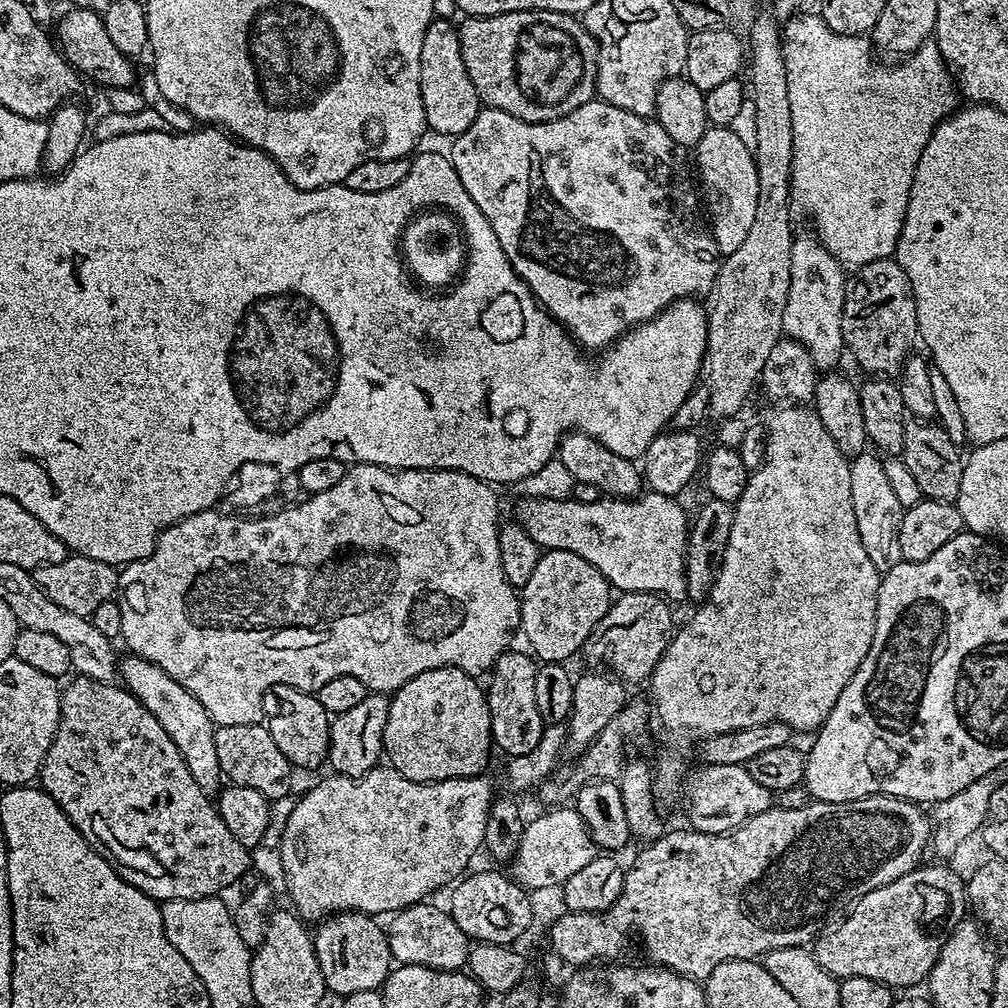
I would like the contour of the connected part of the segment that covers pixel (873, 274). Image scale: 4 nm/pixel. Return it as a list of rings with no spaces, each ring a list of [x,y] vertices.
[[[889,258],[870,262],[855,269],[856,276],[844,285],[842,334],[845,349],[868,374],[880,378],[899,377],[900,368],[913,355],[912,343],[917,343],[916,300],[912,296],[906,270]]]

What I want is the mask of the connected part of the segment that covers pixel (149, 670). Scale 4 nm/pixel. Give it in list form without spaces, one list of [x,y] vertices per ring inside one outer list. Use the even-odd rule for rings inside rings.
[[[121,655],[118,660],[118,676],[123,687],[136,696],[138,702],[142,702],[142,706],[146,706],[146,710],[158,718],[162,730],[170,734],[170,742],[178,746],[178,754],[182,754],[182,762],[186,762],[186,770],[190,770],[198,790],[202,790],[209,798],[215,797],[222,787],[218,749],[214,747],[214,734],[218,726],[210,714],[206,714],[206,706],[202,706],[202,702],[198,702],[198,698],[194,698],[186,686],[174,682],[174,678],[170,678],[162,666],[144,660],[141,656]]]

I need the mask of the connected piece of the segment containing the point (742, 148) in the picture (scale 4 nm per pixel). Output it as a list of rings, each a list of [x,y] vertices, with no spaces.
[[[710,126],[694,149],[694,164],[715,244],[721,255],[734,253],[742,246],[757,209],[758,178],[755,155],[751,147],[742,142],[738,134],[734,134],[731,127]]]

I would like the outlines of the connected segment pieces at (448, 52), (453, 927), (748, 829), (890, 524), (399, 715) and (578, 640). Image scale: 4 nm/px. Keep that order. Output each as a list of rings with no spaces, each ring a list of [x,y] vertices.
[[[434,18],[422,38],[422,62],[420,63],[420,85],[424,122],[440,136],[461,136],[474,122],[481,110],[480,95],[466,74],[466,62],[462,62],[462,42],[457,25],[448,18]]]
[[[433,902],[411,904],[391,917],[392,925],[387,925],[388,945],[392,959],[397,965],[417,964],[427,968],[437,968],[443,972],[455,972],[463,969],[468,962],[470,941],[454,922],[451,911],[439,908]]]
[[[867,796],[854,802],[842,802],[841,804],[821,804],[819,802],[807,802],[801,808],[779,808],[773,806],[750,818],[742,826],[733,828],[731,832],[688,832],[665,831],[647,846],[641,847],[640,857],[633,862],[624,874],[622,894],[614,902],[616,916],[612,916],[612,949],[608,951],[609,957],[616,958],[621,955],[623,948],[628,944],[628,931],[633,928],[644,939],[644,948],[653,965],[671,968],[674,972],[681,972],[697,982],[707,980],[708,975],[714,970],[714,966],[722,966],[727,960],[756,960],[763,958],[766,953],[783,948],[803,948],[811,945],[821,932],[825,931],[827,922],[831,916],[839,917],[841,913],[852,907],[856,901],[862,899],[870,890],[878,890],[878,886],[886,886],[902,874],[913,872],[921,867],[924,851],[930,848],[930,841],[934,825],[929,813],[921,805],[902,798],[893,796]]]
[[[866,450],[861,456],[851,457],[850,502],[854,502],[854,518],[858,518],[858,534],[862,534],[862,546],[866,546],[870,562],[874,562],[874,566],[881,574],[902,563],[898,530],[906,510],[898,502],[889,480],[886,479],[884,460],[875,451]]]
[[[435,668],[418,674],[418,678],[410,678],[410,682],[391,693],[384,731],[383,755],[387,763],[406,778],[423,784],[481,775],[488,764],[488,755],[494,752],[494,745],[488,698],[480,682],[461,668]]]
[[[550,548],[541,551],[534,575],[530,578],[530,582],[526,582],[519,597],[519,631],[522,636],[524,632],[525,638],[528,639],[527,647],[534,653],[535,659],[545,664],[564,664],[575,652],[579,653],[583,649],[590,634],[598,626],[598,622],[602,622],[602,618],[612,606],[614,589],[598,569],[590,566],[590,562],[586,562],[586,558],[578,558],[578,554],[570,554],[570,550]]]

